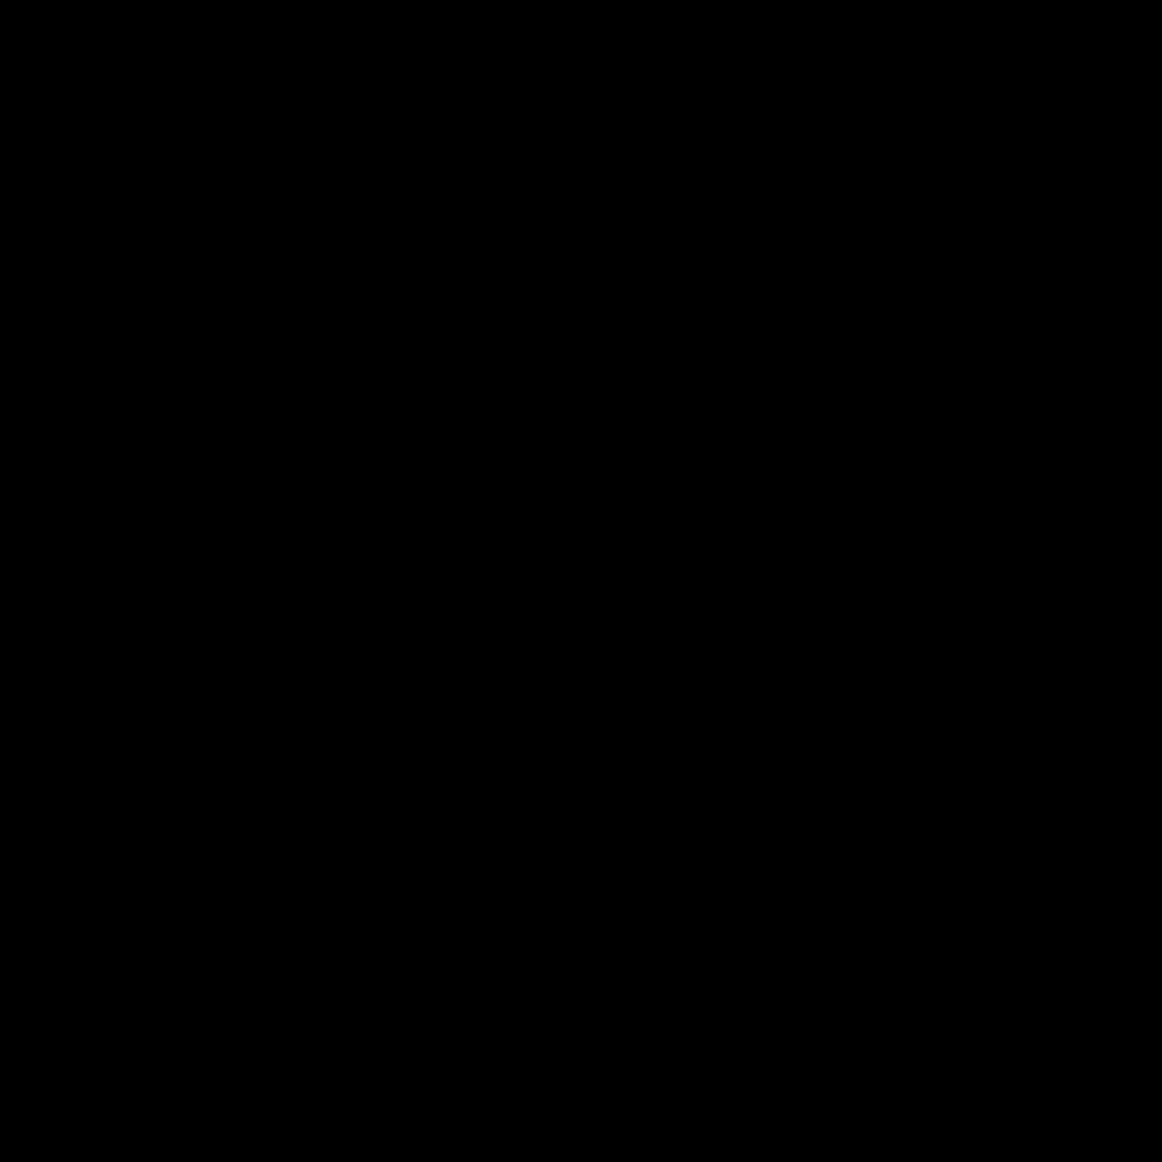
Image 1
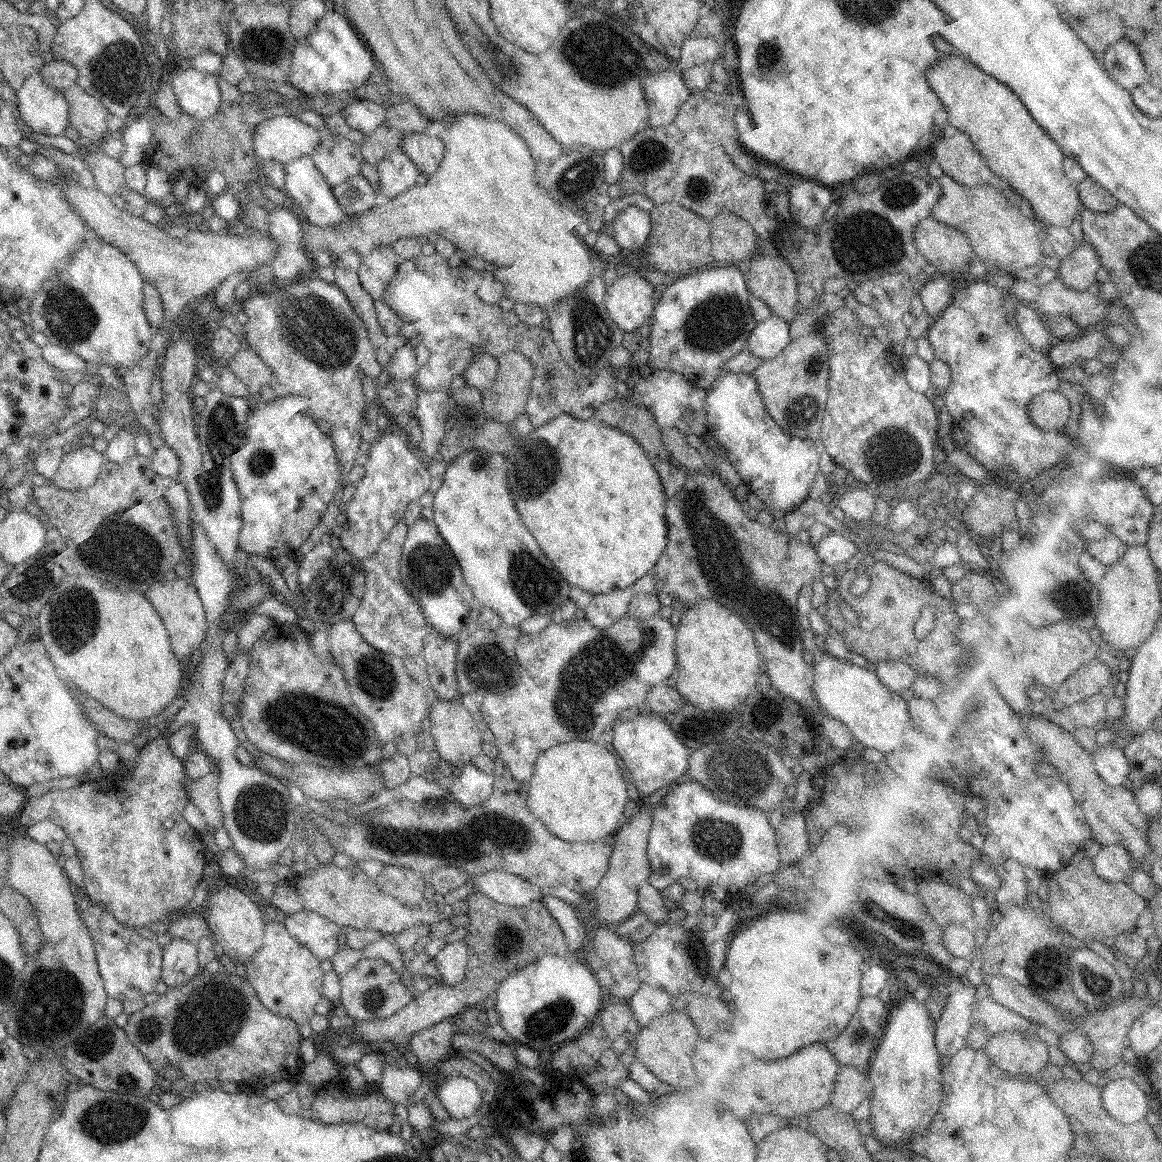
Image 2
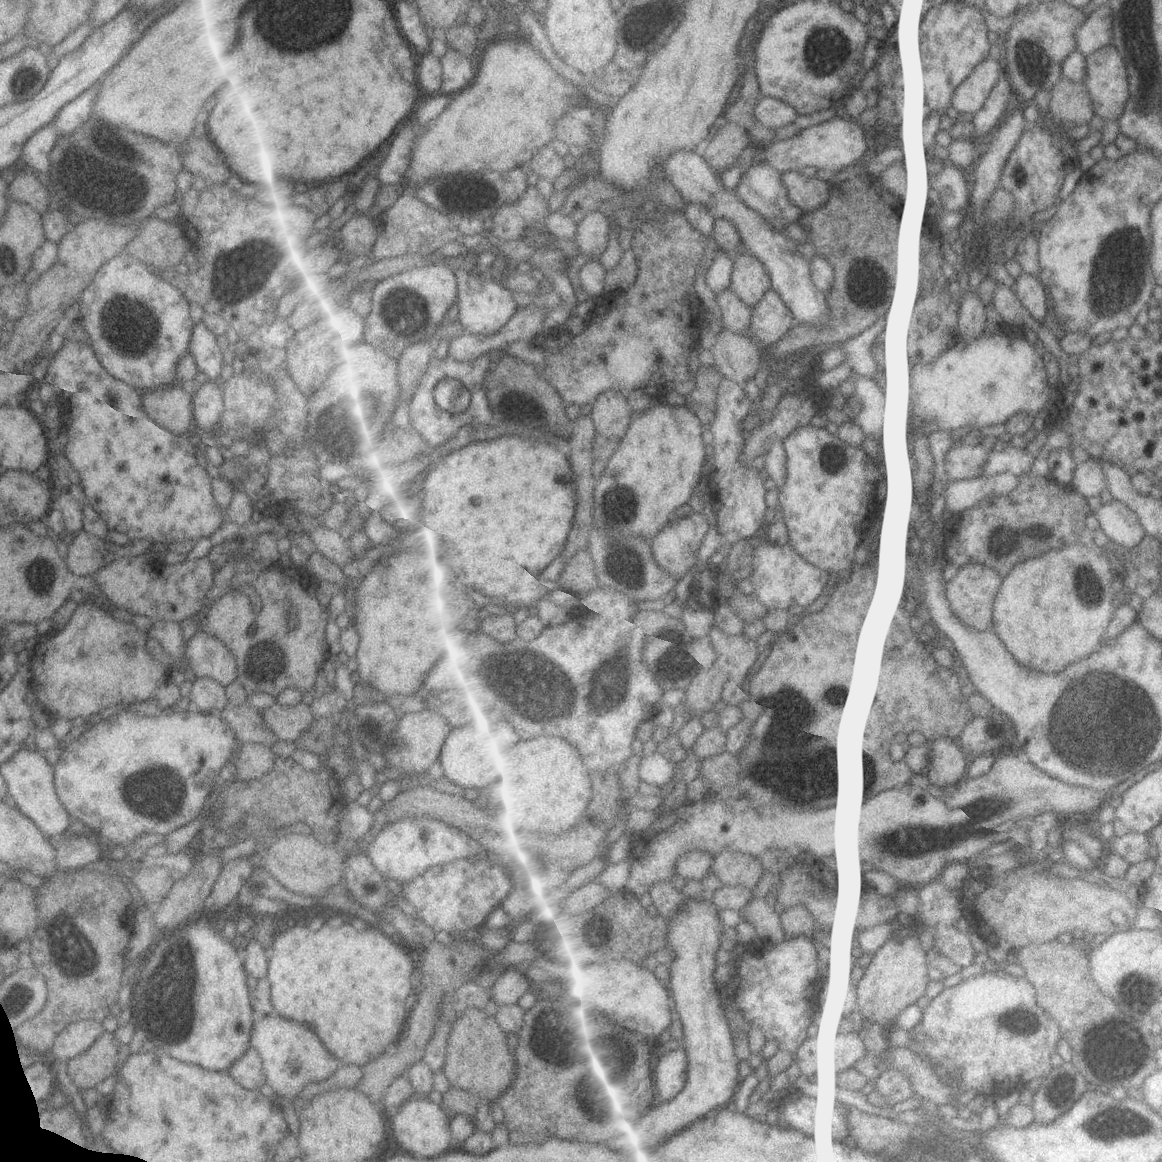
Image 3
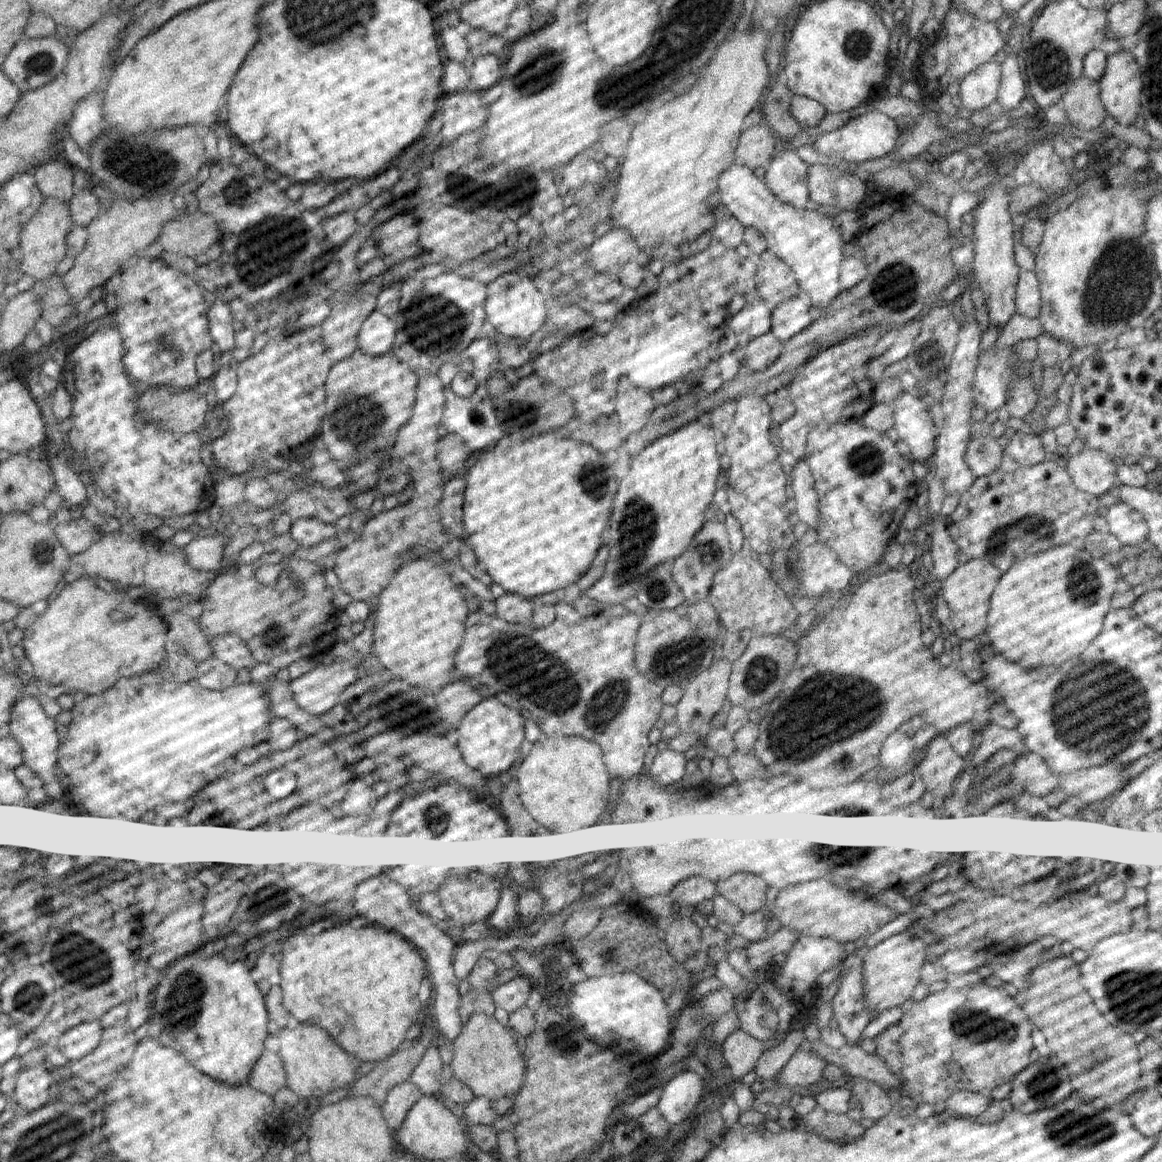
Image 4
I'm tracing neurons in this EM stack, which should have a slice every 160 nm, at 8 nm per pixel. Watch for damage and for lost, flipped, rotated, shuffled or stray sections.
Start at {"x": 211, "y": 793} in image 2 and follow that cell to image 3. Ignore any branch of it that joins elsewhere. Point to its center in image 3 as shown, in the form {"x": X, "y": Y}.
{"x": 948, "y": 765}

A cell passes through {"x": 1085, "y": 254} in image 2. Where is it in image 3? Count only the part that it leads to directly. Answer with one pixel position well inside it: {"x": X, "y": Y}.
{"x": 11, "y": 254}

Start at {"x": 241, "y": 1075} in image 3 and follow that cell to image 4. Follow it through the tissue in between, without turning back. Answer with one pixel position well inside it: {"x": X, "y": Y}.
{"x": 268, "y": 1074}

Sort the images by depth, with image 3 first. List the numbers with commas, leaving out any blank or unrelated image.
3, 4, 2

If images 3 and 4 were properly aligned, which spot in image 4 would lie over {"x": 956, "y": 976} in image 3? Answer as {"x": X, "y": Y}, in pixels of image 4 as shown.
{"x": 938, "y": 984}

